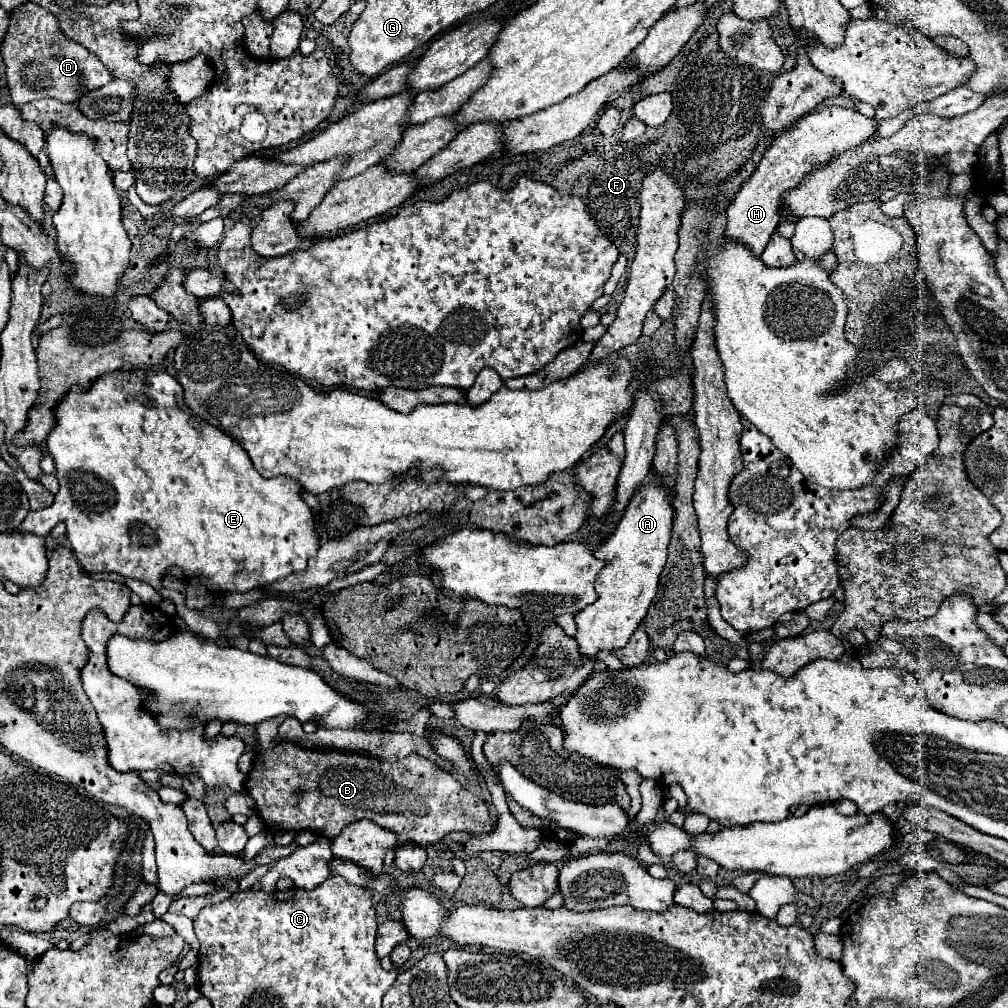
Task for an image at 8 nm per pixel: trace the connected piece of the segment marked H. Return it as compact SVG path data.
M826 108L822 112L814 112L806 118L802 118L796 128L782 132L772 146L764 152L762 160L756 166L756 172L742 184L742 188L736 192L734 200L730 202L726 216L726 236L732 240L746 242L754 256L760 256L770 242L772 234L776 232L776 226L780 224L780 206L782 206L782 194L790 188L796 188L802 178L814 168L818 162L828 162L832 156L838 156L844 150L850 150L864 140L868 140L876 130L876 120L870 120L862 116L856 110L848 108Z

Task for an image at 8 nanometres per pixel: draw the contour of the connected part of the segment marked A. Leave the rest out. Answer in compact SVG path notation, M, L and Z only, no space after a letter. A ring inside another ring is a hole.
M652 480L636 496L632 496L616 530L594 552L594 556L604 560L606 566L596 576L598 600L578 612L574 618L578 628L574 636L580 652L578 664L594 660L602 650L612 652L624 648L624 644L628 644L630 636L648 614L648 608L658 590L660 572L666 564L672 518L674 510L670 506L668 492L664 492L664 486L660 482Z

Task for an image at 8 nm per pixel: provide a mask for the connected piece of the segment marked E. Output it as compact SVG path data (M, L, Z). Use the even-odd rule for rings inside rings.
M136 368L130 372L112 372L110 376L100 376L96 384L88 392L72 390L68 396L60 400L56 406L56 426L48 436L48 452L54 458L56 464L56 478L60 482L60 490L54 496L54 504L44 510L30 510L24 522L20 524L20 532L32 532L38 536L46 536L52 526L58 522L66 522L68 526L68 540L72 544L72 550L76 552L76 558L80 560L82 568L86 572L116 572L124 578L136 578L142 582L148 582L155 590L162 588L162 579L168 568L178 566L182 568L184 576L194 586L204 586L206 590L220 594L220 592L248 592L266 584L272 584L288 574L299 573L306 568L306 562L310 556L314 556L320 548L320 538L316 536L316 528L312 528L312 510L302 500L302 486L300 482L292 480L290 476L276 476L276 478L262 478L244 448L236 440L232 440L228 434L224 434L220 428L214 428L206 424L204 420L198 420L188 412L188 408L182 404L182 386L176 378L162 370L150 370L150 368Z

